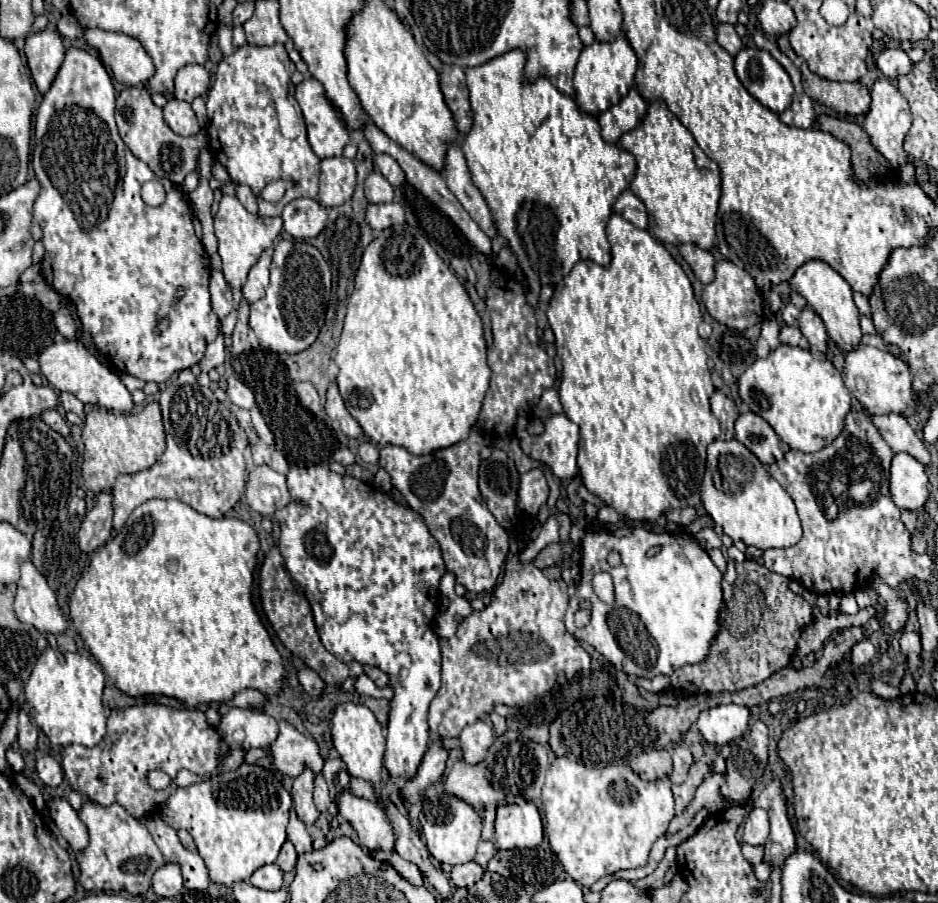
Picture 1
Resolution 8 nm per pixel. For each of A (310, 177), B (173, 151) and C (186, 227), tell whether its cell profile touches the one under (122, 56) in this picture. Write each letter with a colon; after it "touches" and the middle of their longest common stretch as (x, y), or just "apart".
A: apart
B: touches (135, 85)
C: touches (98, 58)

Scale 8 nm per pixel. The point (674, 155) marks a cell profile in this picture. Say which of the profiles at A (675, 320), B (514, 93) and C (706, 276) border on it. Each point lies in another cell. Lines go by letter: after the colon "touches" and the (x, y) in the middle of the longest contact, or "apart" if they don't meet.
A: touches (654, 237)
B: touches (635, 161)
C: touches (695, 245)

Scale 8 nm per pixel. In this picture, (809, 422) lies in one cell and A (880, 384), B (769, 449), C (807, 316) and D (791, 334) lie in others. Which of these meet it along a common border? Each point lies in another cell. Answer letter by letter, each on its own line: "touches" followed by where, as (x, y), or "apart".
A: touches (847, 388)
B: touches (767, 423)
C: touches (814, 354)
D: touches (795, 346)

